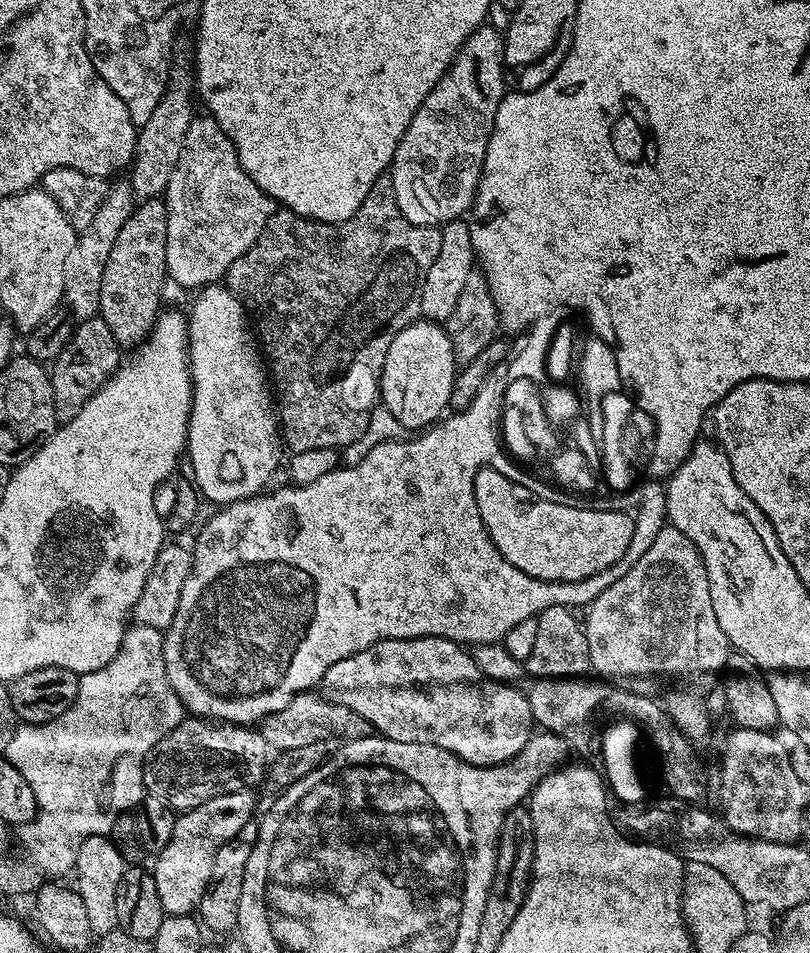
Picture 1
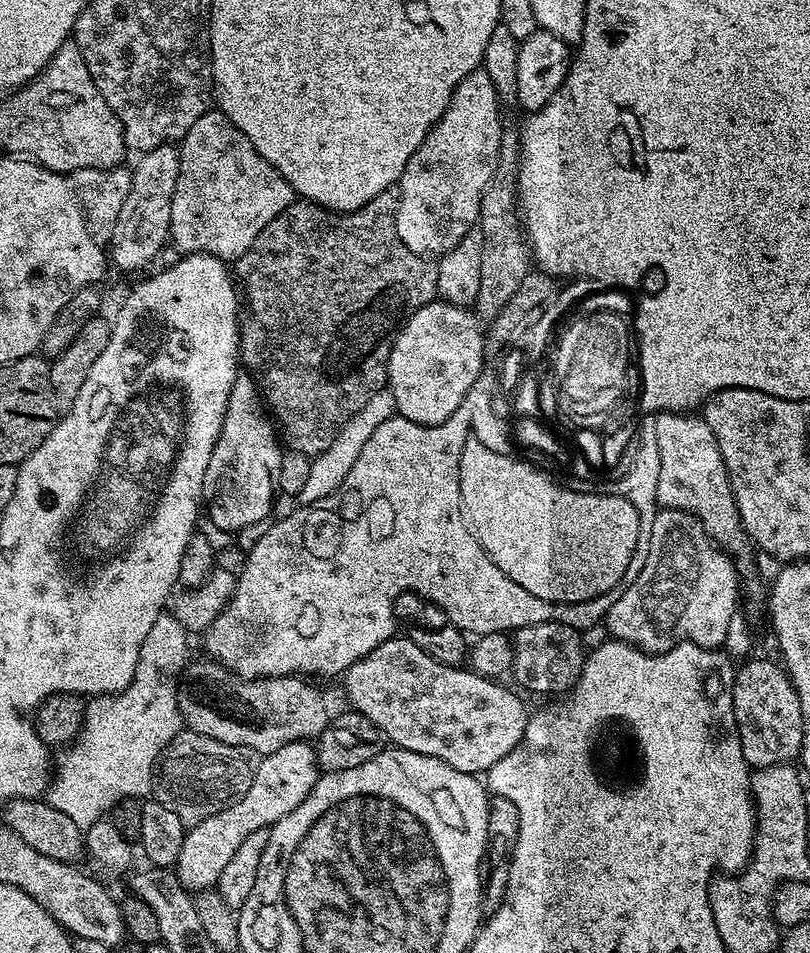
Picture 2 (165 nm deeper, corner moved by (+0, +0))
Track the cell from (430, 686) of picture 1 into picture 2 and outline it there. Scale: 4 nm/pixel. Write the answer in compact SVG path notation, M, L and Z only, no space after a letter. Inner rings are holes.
M404 634L393 636L391 640L382 642L382 646L374 646L366 658L358 658L358 662L343 673L343 680L348 700L352 703L349 705L355 711L366 714L366 718L370 718L370 722L384 733L389 745L438 758L454 766L454 770L473 774L486 774L494 762L506 758L506 754L518 746L530 715L523 702L510 689L503 688L500 682L480 676L464 666L455 668L434 662L422 646Z

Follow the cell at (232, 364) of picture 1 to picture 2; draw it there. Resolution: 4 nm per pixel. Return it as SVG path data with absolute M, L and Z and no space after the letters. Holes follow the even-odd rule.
M247 374L237 375L234 386L230 390L230 398L226 402L222 430L218 434L218 442L214 446L214 452L210 454L210 462L206 466L204 475L202 500L206 505L206 516L208 512L213 526L221 528L224 532L236 534L242 527L269 518L272 508L272 488L274 492L274 474L279 473L281 459L282 448L278 443L278 432L274 427L273 417L262 399L257 381Z

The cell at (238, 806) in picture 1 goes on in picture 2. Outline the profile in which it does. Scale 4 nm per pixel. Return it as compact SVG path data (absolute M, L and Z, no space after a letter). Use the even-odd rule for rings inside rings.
M307 740L290 742L278 750L261 755L256 765L256 773L250 782L250 790L242 794L228 808L202 818L202 822L191 825L184 833L182 854L178 854L174 871L180 885L189 893L207 892L215 889L222 869L230 863L230 857L242 846L242 842L254 830L271 829L294 806L298 806L310 794L322 773L316 763L316 749Z

